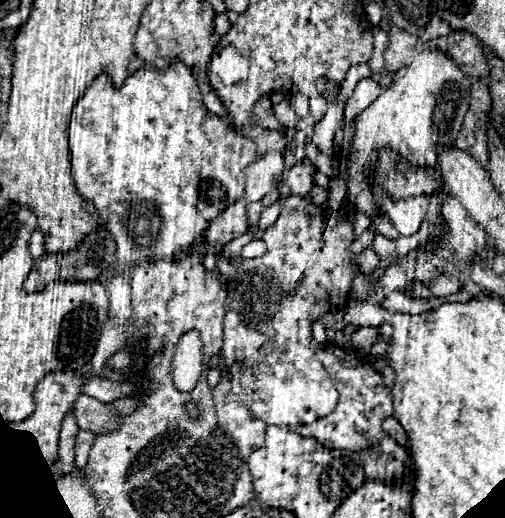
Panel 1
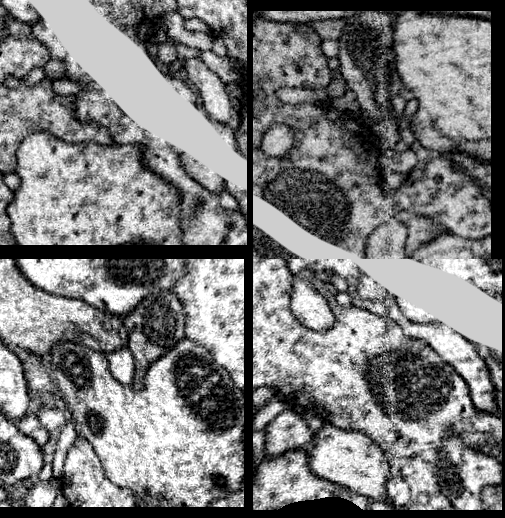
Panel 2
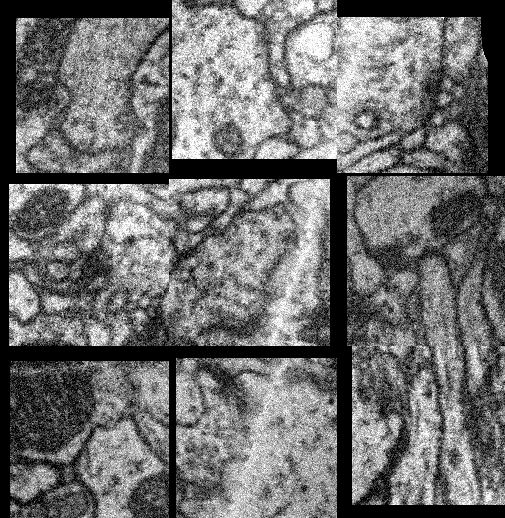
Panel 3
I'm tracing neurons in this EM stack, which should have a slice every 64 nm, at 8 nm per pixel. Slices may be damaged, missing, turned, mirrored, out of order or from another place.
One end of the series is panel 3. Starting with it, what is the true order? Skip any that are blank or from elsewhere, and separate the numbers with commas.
3, 1, 2

